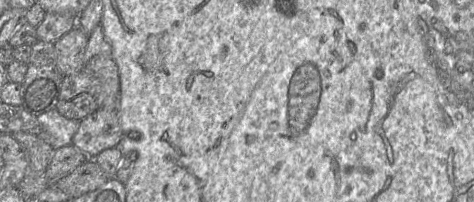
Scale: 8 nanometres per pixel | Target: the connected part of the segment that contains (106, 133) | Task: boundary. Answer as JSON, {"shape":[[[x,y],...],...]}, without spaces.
{"shape":[[[97,109],[80,120],[72,145],[94,159],[103,150],[117,147],[121,138],[118,109]]]}

